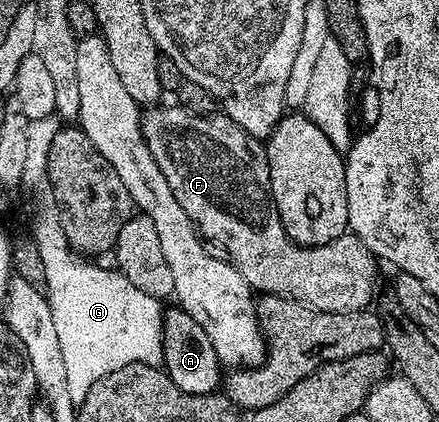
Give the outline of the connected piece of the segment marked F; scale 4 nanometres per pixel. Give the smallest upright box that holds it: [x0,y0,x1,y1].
[142,105,380,313]

